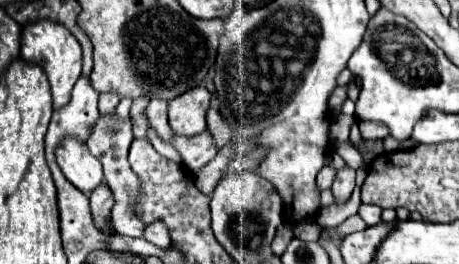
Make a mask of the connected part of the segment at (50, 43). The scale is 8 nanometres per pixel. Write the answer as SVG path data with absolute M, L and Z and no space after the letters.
M47 17L27 23L23 25L21 31L21 57L25 57L25 61L39 63L45 69L51 83L53 105L55 109L63 107L71 99L71 89L75 81L81 77L81 45L75 39L75 35L69 29L65 29L61 23Z

